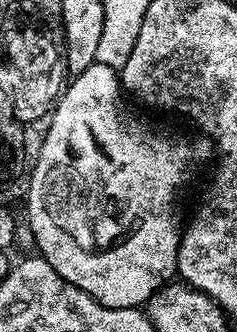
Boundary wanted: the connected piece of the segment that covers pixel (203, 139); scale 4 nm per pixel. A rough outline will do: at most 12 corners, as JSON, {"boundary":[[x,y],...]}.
{"boundary":[[65,87],[26,197],[35,251],[107,308],[177,275],[180,195],[213,159]]}

